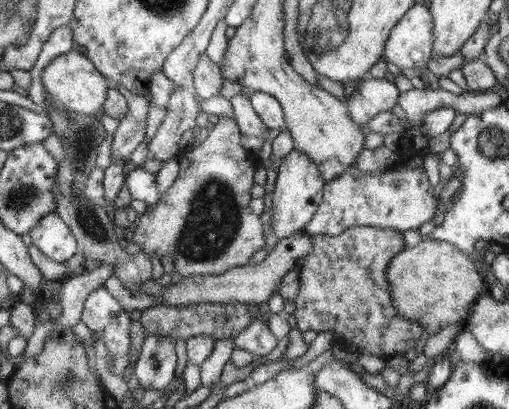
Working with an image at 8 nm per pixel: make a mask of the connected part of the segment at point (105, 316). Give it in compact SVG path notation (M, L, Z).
M104 286L93 290L85 300L81 322L106 342L113 358L112 375L123 376L129 364L130 322L132 319L120 302Z

